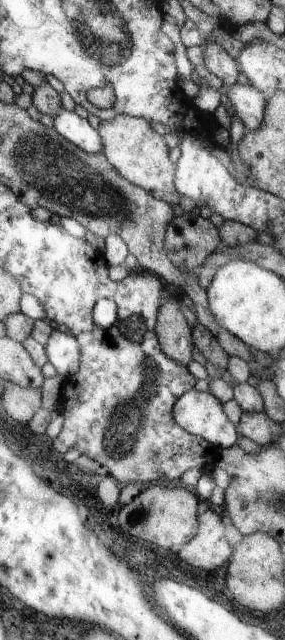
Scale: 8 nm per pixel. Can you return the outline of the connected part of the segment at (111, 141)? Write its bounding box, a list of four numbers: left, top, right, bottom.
[98,114,181,205]

